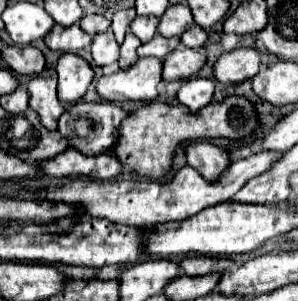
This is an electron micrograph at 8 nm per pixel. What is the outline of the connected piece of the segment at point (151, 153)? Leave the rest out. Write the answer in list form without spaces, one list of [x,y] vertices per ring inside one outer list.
[[[227,97],[223,103],[213,103],[203,107],[203,111],[187,111],[181,103],[169,105],[161,101],[143,103],[133,113],[129,113],[119,125],[119,139],[113,145],[113,155],[131,171],[147,177],[165,177],[169,173],[171,157],[179,143],[227,137],[227,139],[245,139],[257,127],[257,113],[253,103],[245,97]]]

